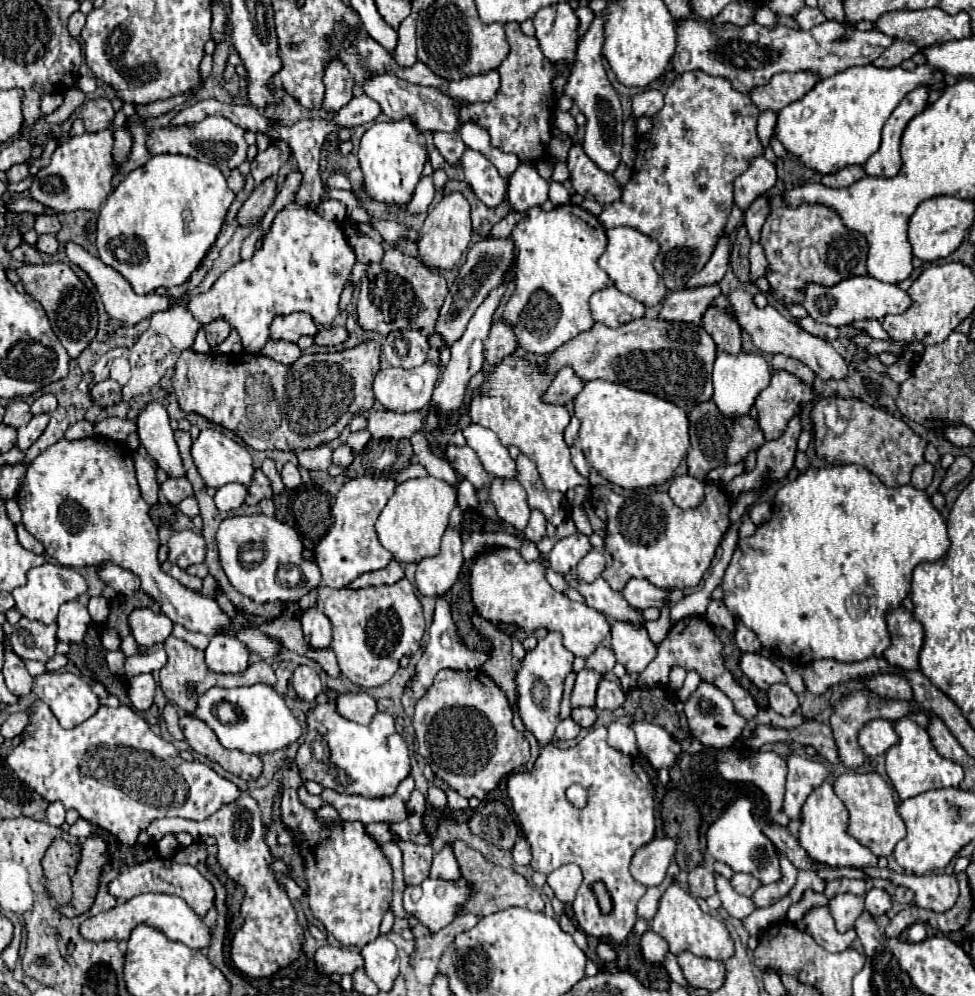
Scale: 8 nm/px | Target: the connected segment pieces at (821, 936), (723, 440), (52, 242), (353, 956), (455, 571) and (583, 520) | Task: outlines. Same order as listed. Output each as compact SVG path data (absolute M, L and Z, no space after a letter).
M816 906L810 908L804 918L800 920L800 926L828 952L842 952L850 948L850 944L856 938L854 930L848 930L846 934L840 934L834 928L834 918L826 906Z
M712 400L702 402L694 406L694 410L688 414L690 420L690 452L688 452L688 474L704 480L710 470L722 466L722 464L736 464L742 458L746 458L746 452L758 450L766 438L760 430L758 422L750 416L742 416L734 422L726 420L720 410L714 406Z
M44 234L44 236L40 236L38 238L38 244L36 244L36 248L40 250L40 252L44 252L44 254L56 254L58 252L58 240L56 240L56 236L52 236L52 234Z
M330 944L318 948L314 960L324 974L352 974L354 970L364 968L364 958L360 952Z
M446 530L442 538L442 550L438 556L424 558L416 570L416 586L424 596L442 596L446 594L460 576L464 558L462 558L462 540L454 530Z
M580 506L572 507L571 518L573 519L579 532L583 533L588 537L594 533L591 528L588 517Z

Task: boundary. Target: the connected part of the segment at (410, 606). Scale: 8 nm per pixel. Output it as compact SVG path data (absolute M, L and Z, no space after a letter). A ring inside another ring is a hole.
M402 578L400 582L390 586L370 586L360 590L334 590L320 586L316 606L332 622L330 648L338 656L342 674L360 688L386 684L400 668L400 658L412 656L416 650L420 650L426 622L422 604L408 578Z

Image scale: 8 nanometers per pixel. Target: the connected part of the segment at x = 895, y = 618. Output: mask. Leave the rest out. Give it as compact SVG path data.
M906 608L888 612L886 616L888 630L892 636L890 648L884 652L884 658L890 666L902 670L918 670L918 656L924 646L924 628Z

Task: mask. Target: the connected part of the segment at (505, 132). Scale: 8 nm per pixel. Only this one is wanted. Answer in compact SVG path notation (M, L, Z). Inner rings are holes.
M518 22L504 24L506 38L510 44L510 54L500 64L500 90L496 98L486 104L458 104L460 122L474 122L490 132L492 146L502 152L516 154L522 162L544 160L548 158L548 146L552 140L552 104L556 96L552 92L550 80L556 76L554 64L542 54L536 38L528 38L522 34Z

